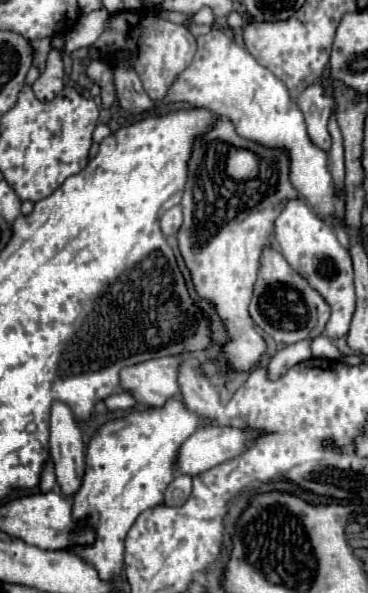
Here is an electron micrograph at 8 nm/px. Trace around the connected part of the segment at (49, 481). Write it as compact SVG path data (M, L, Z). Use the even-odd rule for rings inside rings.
M48 458L48 460L46 460L46 464L44 464L44 468L42 468L42 478L40 478L40 490L42 490L42 492L50 492L50 490L54 490L54 486L56 486L56 476L54 476L54 464L52 464L52 460Z

